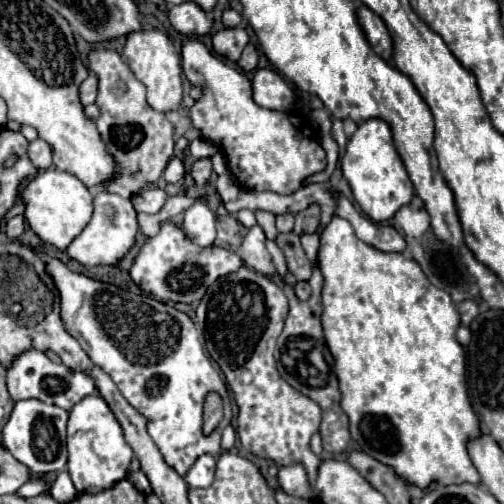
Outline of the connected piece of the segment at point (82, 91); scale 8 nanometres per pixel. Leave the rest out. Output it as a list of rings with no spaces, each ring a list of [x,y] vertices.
[[[93,72],[89,74],[89,78],[81,84],[79,88],[79,96],[81,96],[81,102],[87,106],[87,104],[93,104],[97,100],[97,76],[93,76]]]

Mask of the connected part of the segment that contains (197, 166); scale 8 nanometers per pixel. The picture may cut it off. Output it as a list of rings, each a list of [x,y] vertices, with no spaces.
[[[209,158],[197,160],[197,162],[193,164],[191,176],[193,176],[193,180],[195,180],[195,184],[197,184],[197,186],[203,186],[203,184],[209,180],[209,176],[211,176],[211,174],[213,174],[213,164],[211,164],[211,160],[209,160]]]

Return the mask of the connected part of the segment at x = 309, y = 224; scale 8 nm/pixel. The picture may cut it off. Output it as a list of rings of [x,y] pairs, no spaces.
[[[311,204],[307,210],[295,214],[295,228],[293,228],[293,232],[297,236],[315,234],[317,228],[319,228],[319,222],[321,222],[321,210],[319,210],[317,204]]]

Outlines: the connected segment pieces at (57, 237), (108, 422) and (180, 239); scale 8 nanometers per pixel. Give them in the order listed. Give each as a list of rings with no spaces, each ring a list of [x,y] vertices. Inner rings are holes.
[[[49,168],[37,172],[37,176],[21,190],[21,200],[25,202],[25,220],[31,230],[47,244],[65,250],[71,240],[85,228],[93,214],[93,196],[73,174]]]
[[[97,394],[87,396],[71,408],[67,424],[67,452],[67,470],[77,492],[101,492],[111,488],[117,480],[125,478],[133,458],[133,450],[123,436],[121,424],[107,402]]]
[[[167,220],[161,224],[157,236],[147,238],[143,242],[139,254],[135,256],[129,268],[129,276],[145,294],[151,294],[159,300],[191,304],[191,302],[199,302],[205,294],[205,288],[209,288],[219,276],[235,272],[237,268],[241,268],[241,264],[243,262],[239,254],[217,246],[201,248],[193,244],[193,240],[189,240],[177,224]]]

